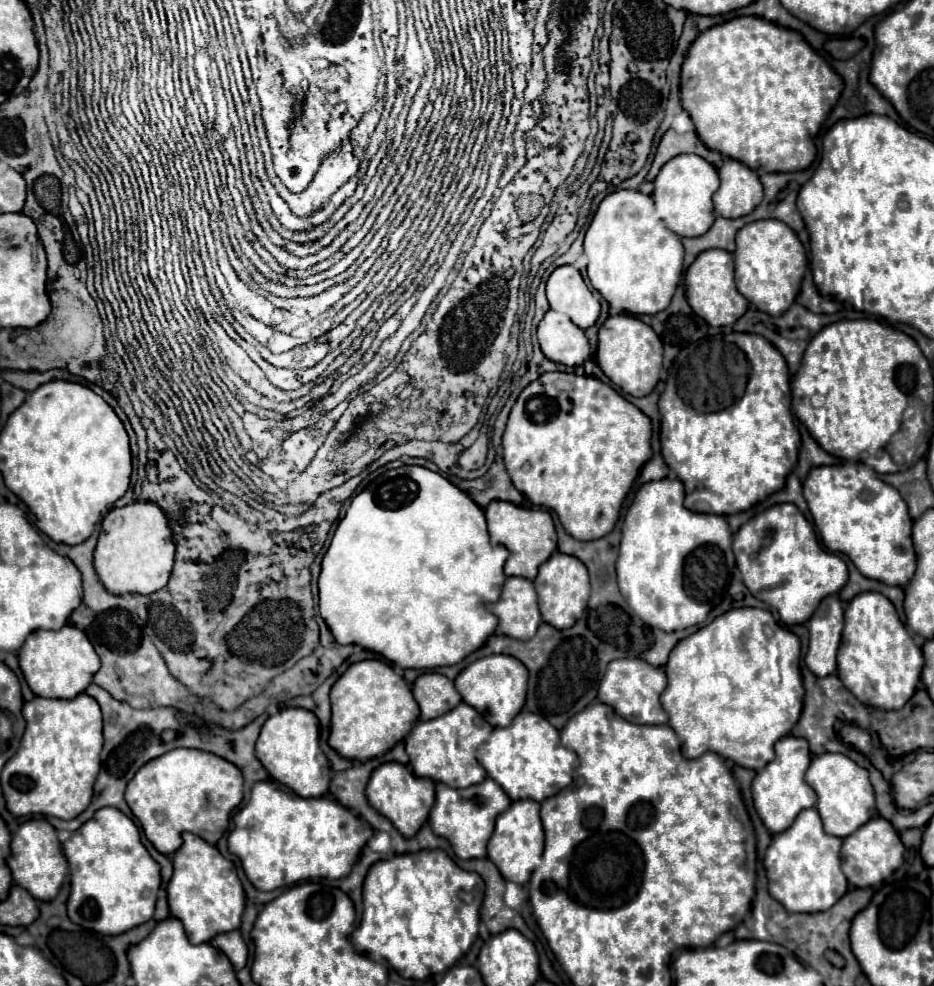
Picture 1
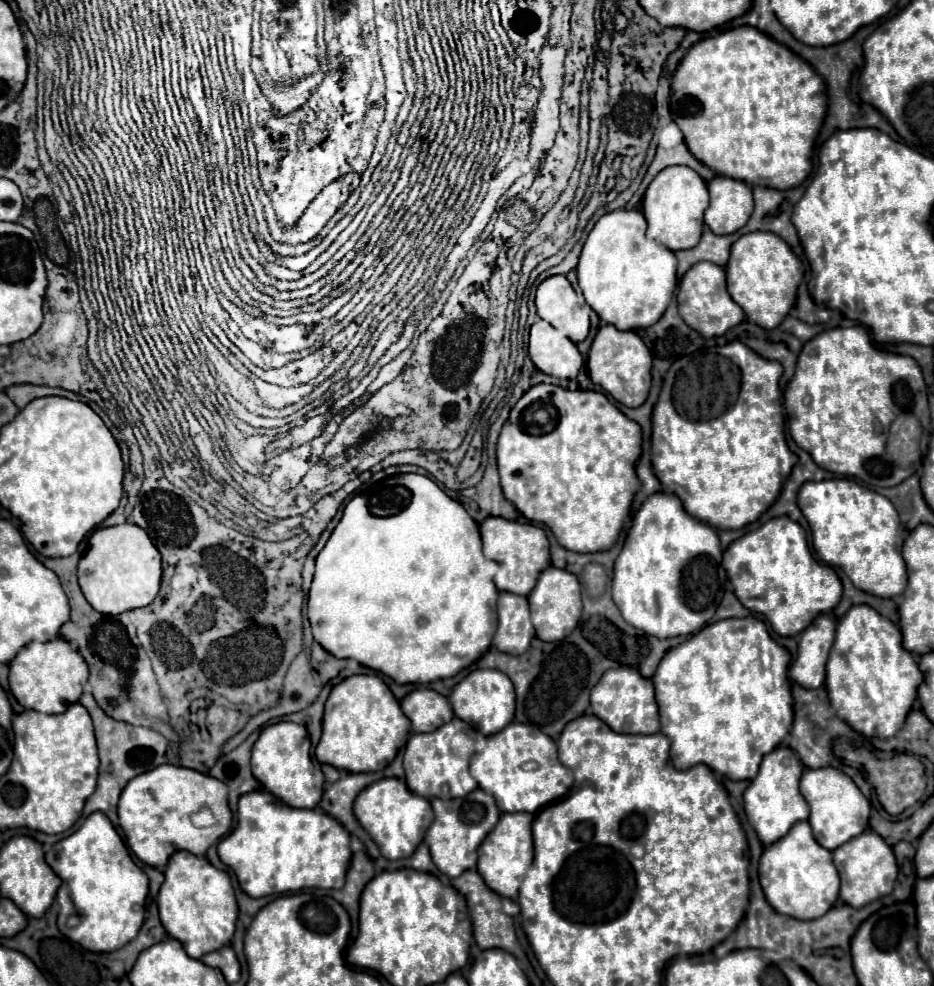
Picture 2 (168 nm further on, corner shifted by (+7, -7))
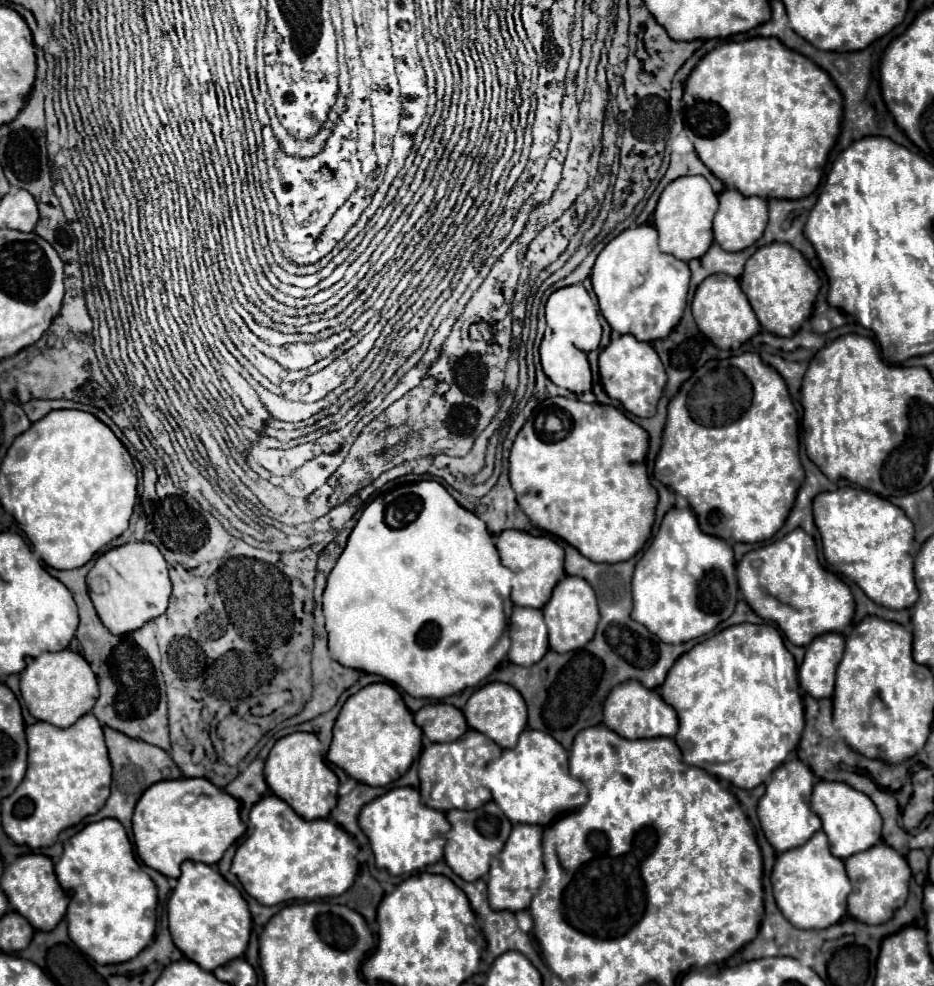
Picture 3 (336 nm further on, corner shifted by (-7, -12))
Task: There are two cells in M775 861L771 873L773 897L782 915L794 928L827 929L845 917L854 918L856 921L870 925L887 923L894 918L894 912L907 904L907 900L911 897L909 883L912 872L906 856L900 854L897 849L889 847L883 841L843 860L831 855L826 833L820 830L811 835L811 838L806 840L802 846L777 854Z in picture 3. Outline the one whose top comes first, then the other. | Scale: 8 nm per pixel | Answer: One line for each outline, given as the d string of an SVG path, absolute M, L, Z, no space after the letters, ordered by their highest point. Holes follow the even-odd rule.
M823 830L811 835L800 847L777 854L771 873L773 897L785 919L798 929L827 929L839 923L847 914L847 900L852 885L843 859L831 855Z
M878 842L874 847L855 853L844 860L845 871L850 879L852 889L847 900L847 914L849 918L870 925L887 923L894 918L894 912L910 899L909 883L912 872L905 855L900 854L884 843Z

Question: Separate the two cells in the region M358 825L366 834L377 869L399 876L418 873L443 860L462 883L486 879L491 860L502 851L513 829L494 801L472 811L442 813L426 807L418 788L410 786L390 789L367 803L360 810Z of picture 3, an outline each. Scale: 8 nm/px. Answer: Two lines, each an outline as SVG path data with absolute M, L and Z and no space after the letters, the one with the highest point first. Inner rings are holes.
M410 786L390 789L367 803L360 810L358 825L366 834L376 868L393 876L418 873L443 860L443 848L451 828L445 813L426 807L418 788Z
M494 801L482 804L482 807L472 811L453 809L445 815L451 828L443 848L443 861L462 883L486 879L491 860L504 848L513 824Z

